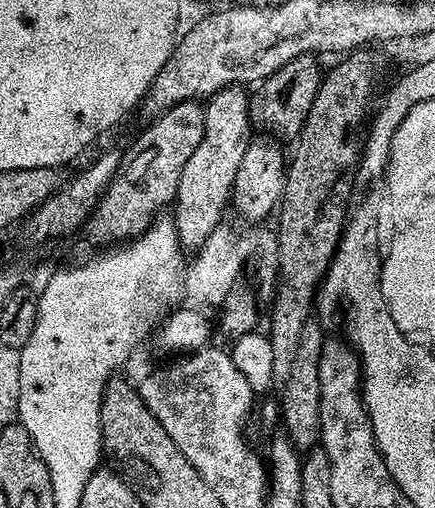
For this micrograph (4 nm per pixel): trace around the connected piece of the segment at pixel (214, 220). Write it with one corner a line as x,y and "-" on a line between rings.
239,86
221,89
221,91
213,93
212,96
208,96
203,104
205,134
201,138
197,150
193,150
189,162
185,162
185,170
181,170
181,182
177,185
177,194
173,201
175,229
184,249
195,250
205,243
224,219
222,218
223,211
228,211
233,178
237,176
237,169
241,166
241,158
245,158
245,150
251,145
253,139
249,96
248,93
245,94
242,91
246,92

